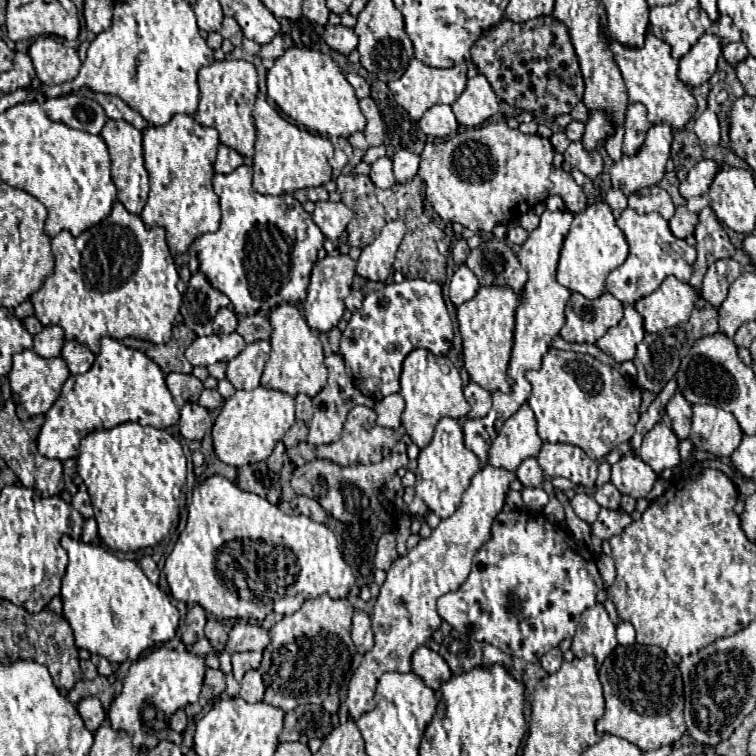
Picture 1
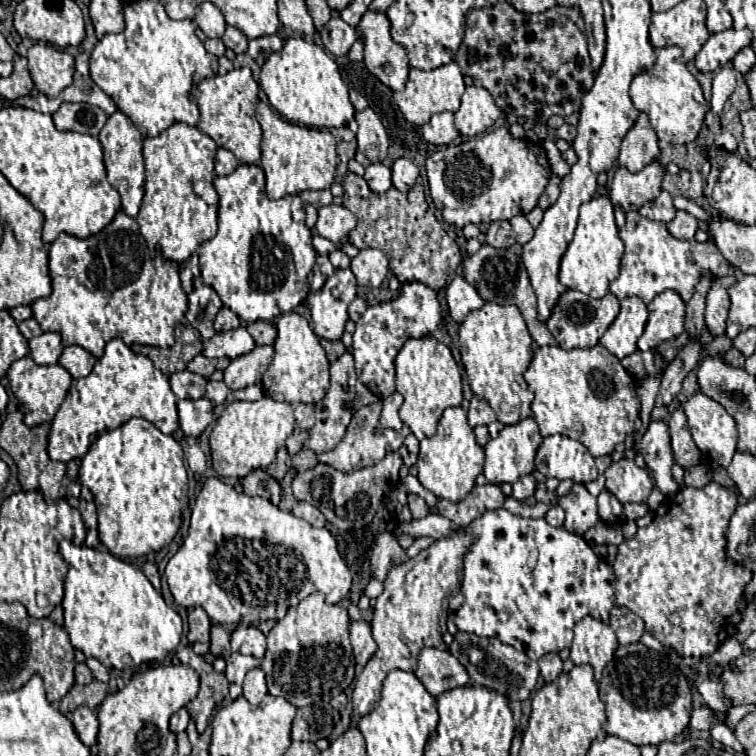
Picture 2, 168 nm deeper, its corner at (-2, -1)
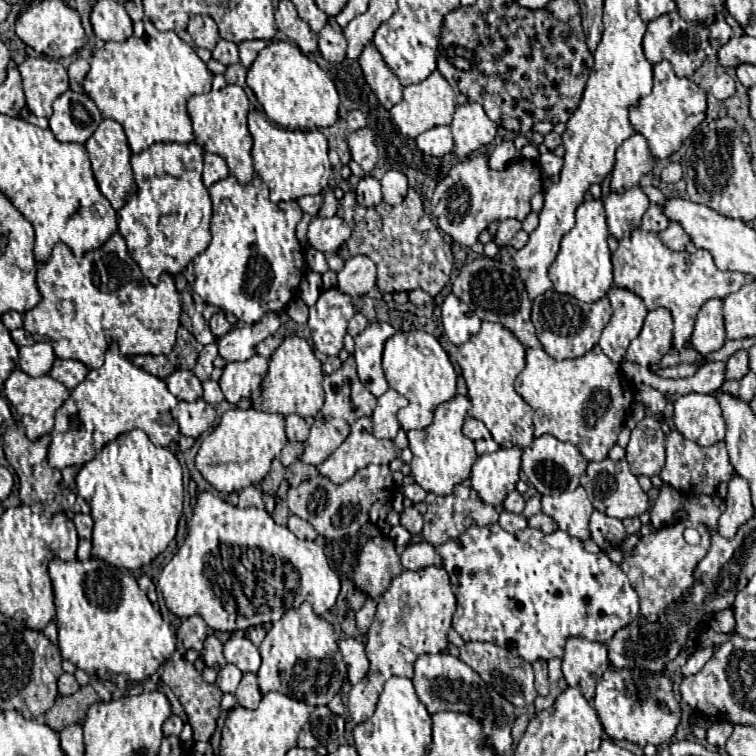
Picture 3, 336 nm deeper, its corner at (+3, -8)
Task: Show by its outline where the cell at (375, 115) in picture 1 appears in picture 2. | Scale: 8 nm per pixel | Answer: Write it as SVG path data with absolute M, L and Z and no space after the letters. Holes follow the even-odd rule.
M366 108L364 112L356 114L358 122L358 152L362 152L372 164L382 162L388 156L388 134L380 122L380 118L374 114L372 108Z

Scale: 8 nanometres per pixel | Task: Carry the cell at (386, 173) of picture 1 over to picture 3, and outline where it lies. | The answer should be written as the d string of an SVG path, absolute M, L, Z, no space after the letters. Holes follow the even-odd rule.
M365 175L359 185L357 185L357 201L365 207L375 207L383 201L383 195L381 195L381 185L375 177L371 175Z

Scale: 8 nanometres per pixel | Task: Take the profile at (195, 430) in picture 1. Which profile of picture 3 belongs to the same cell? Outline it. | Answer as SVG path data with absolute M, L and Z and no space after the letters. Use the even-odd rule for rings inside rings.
M197 399L193 403L187 403L187 401L181 401L179 403L179 429L181 429L181 435L185 437L199 437L201 433L205 433L207 429L213 427L215 423L215 409L205 403L203 399Z

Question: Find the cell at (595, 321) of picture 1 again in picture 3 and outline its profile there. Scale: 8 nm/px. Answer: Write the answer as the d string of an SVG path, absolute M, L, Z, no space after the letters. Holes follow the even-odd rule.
M549 291L539 295L533 301L533 311L531 311L531 321L537 329L537 337L543 345L543 349L553 357L553 359L575 359L585 355L601 337L603 327L609 323L613 309L609 299L599 299L591 305L583 305L585 309L581 309L583 303L579 303L577 299L569 297L569 295L557 295L557 291Z

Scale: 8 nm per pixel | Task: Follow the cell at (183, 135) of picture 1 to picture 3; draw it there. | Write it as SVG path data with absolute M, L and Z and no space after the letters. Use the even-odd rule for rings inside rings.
M155 143L131 157L137 191L131 201L117 211L119 233L125 237L129 253L153 285L161 273L181 273L211 241L211 197L201 179L203 155L205 151L197 143Z

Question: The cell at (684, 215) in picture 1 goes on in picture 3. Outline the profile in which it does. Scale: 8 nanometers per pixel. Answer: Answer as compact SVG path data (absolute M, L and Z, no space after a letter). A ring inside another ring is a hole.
M669 223L669 229L659 233L659 239L671 249L671 251L683 251L687 247L687 243L691 241L689 235L683 231L683 227L679 223Z

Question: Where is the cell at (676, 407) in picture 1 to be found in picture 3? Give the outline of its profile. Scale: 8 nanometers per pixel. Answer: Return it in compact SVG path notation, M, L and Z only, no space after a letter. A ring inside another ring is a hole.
M673 429L667 435L665 447L667 447L667 461L665 461L665 467L659 477L663 479L663 483L683 491L685 495L713 495L717 485L721 481L729 481L729 477L733 473L733 467L729 463L729 455L727 455L723 441L713 445L713 453L707 453L707 449L695 447L693 441L687 441L677 429Z

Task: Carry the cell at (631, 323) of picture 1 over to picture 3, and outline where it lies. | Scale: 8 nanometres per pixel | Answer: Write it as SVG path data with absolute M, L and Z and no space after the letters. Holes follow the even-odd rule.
M611 287L607 297L613 307L613 317L601 333L599 347L613 363L621 363L629 343L639 335L643 327L647 307L635 293L619 287Z

